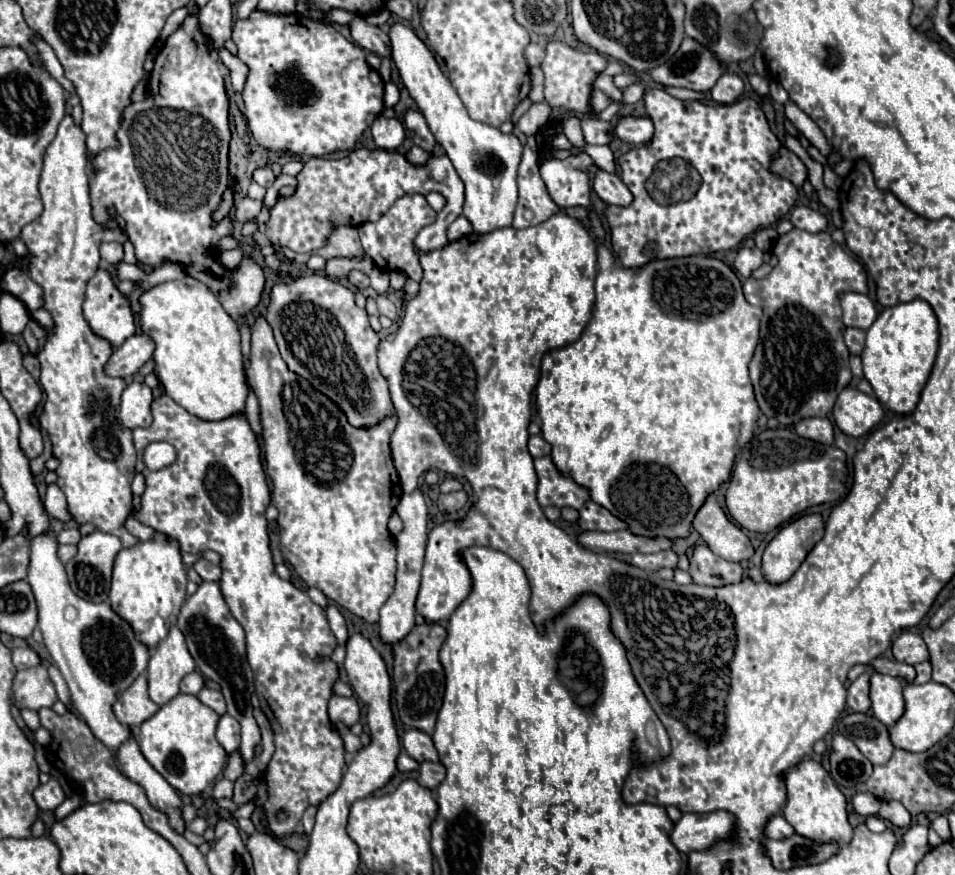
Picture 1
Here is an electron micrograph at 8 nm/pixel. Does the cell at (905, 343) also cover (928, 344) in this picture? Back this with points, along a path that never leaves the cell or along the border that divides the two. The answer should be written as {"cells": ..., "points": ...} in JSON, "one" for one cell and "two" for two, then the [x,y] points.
{"cells":"one","points":[[917,340]]}

